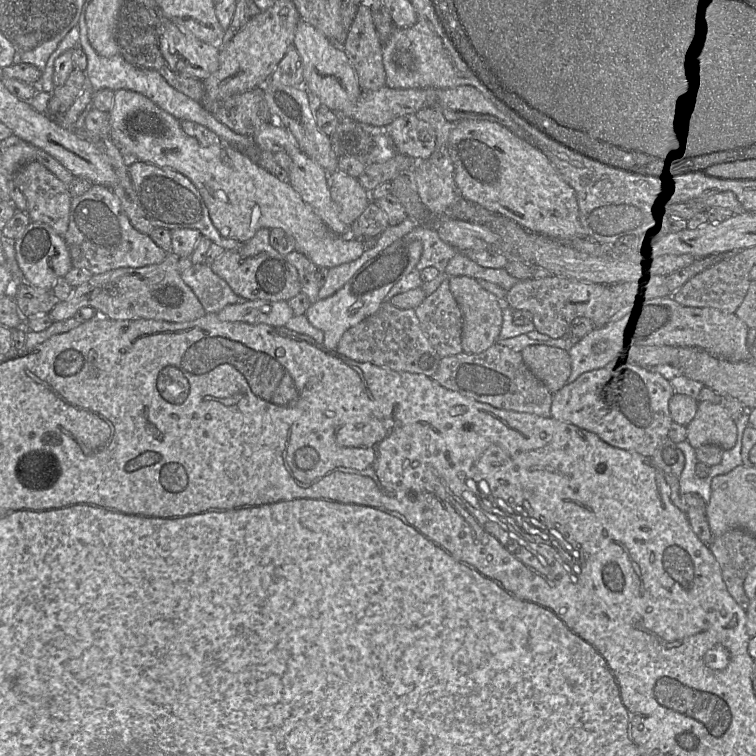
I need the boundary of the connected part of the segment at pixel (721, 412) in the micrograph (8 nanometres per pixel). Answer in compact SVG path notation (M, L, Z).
M699 402L694 419L686 427L687 441L695 449L717 445L723 450L730 450L737 442L736 421L723 404Z

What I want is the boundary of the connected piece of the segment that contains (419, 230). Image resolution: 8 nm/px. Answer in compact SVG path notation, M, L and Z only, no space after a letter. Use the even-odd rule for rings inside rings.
M417 226L401 240L418 240L422 243L423 252L416 266L419 271L432 266L440 273L445 273L448 263L459 252L452 245L444 242L435 229L422 226Z

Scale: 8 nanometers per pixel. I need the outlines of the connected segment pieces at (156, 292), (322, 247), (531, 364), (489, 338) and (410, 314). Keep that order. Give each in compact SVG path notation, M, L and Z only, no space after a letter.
M169 252L165 259L159 264L148 265L140 268L118 268L103 274L92 275L86 283L73 289L72 295L65 301L59 301L49 312L53 322L72 318L78 310L83 307L93 307L97 315L114 320L163 320L168 322L188 322L205 316L206 311L203 305L192 291L192 289L182 280L177 269L180 257Z
M126 89L116 90L108 114L110 138L119 151L128 160L170 167L189 178L201 194L210 219L222 236L245 243L260 228L282 229L294 239L295 251L305 255L318 268L333 268L352 262L365 251L362 240L352 235L339 235L331 231L288 181L278 179L232 145L220 143L209 147L201 146L196 138L182 130L181 121L146 96Z
M534 344L526 346L521 355L529 370L552 394L568 383L571 358L566 349Z
M451 276L449 287L463 316L463 352L481 353L497 343L503 323L502 300L484 289L475 278L469 276Z
M384 302L378 311L348 329L336 350L352 360L370 362L395 371L423 374L432 377L439 369L441 356L421 328L415 309L400 309Z

